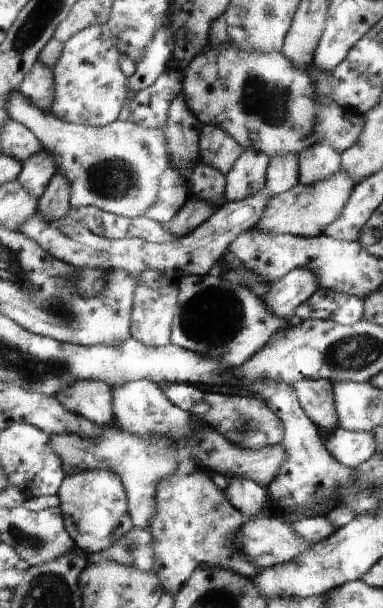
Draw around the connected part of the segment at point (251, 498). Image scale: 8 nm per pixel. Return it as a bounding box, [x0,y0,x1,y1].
[227,478,267,516]

